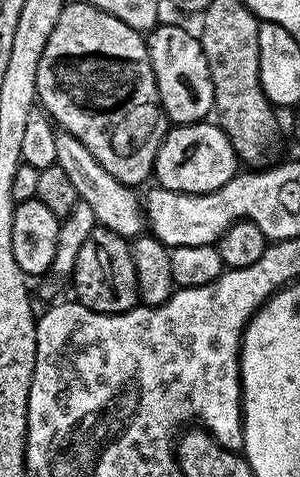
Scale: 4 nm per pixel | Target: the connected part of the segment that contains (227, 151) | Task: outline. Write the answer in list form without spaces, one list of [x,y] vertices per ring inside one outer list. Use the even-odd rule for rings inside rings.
[[[216,122],[178,124],[169,127],[162,146],[158,146],[154,180],[168,191],[202,195],[226,186],[238,171],[236,151],[224,129]]]

